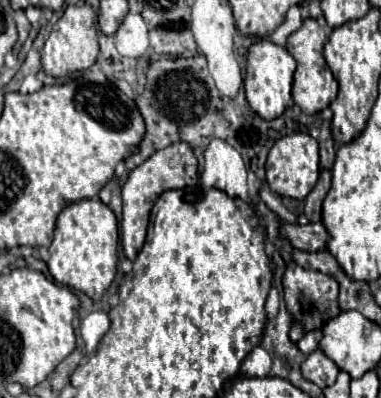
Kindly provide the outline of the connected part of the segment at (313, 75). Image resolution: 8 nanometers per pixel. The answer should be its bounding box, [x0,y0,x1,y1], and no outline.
[286,19,338,113]

